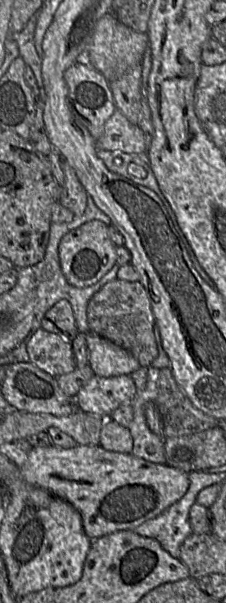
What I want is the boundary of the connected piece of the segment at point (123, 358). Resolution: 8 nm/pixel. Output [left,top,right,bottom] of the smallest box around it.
[86,331,140,375]

